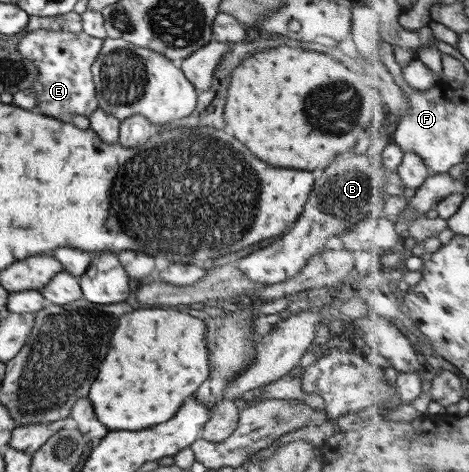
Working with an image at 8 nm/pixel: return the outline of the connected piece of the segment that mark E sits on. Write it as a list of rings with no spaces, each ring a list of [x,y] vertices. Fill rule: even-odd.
[[[32,30],[18,40],[18,53],[38,71],[30,88],[35,96],[33,111],[67,123],[74,115],[88,118],[97,109],[91,65],[100,51],[102,40],[82,31],[68,33],[50,30]]]

